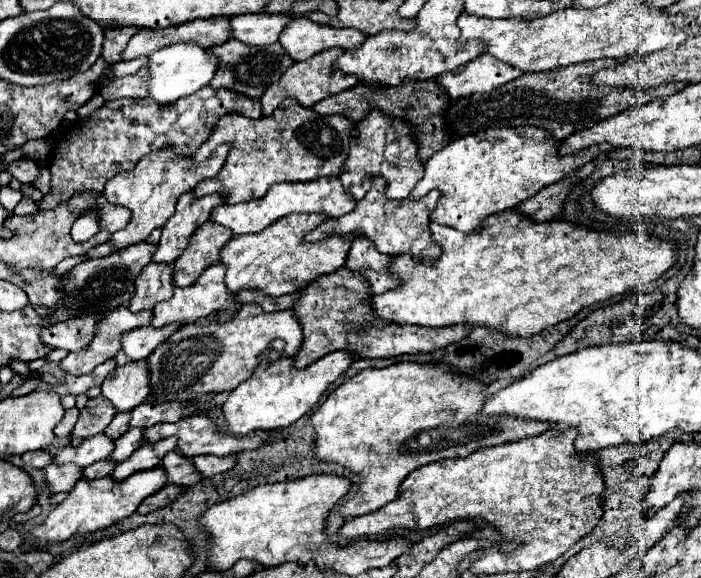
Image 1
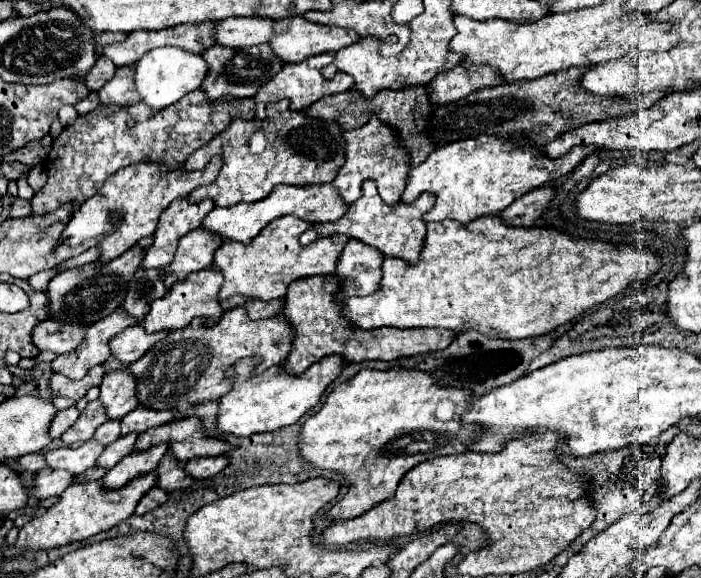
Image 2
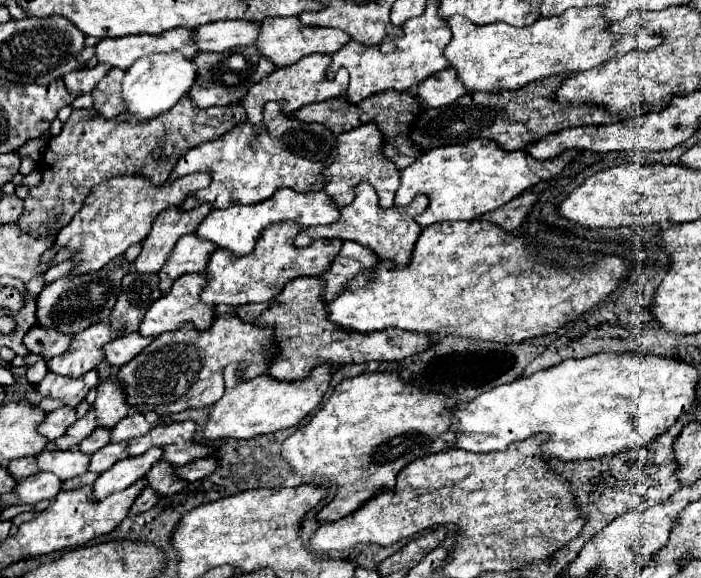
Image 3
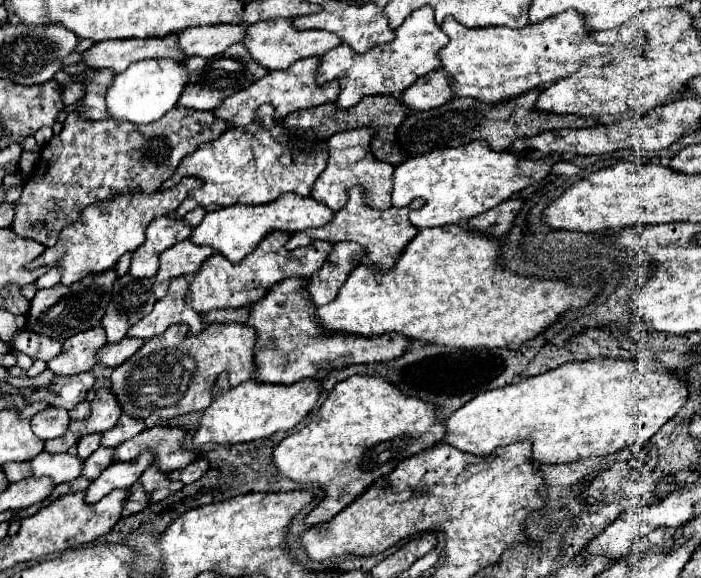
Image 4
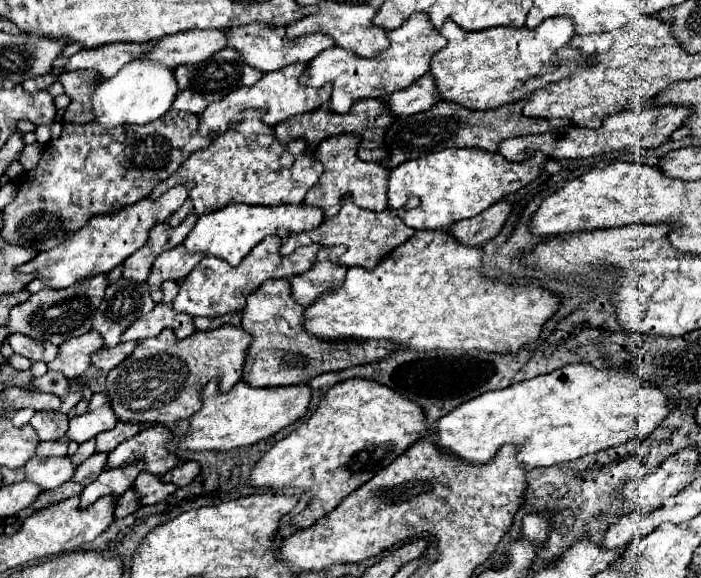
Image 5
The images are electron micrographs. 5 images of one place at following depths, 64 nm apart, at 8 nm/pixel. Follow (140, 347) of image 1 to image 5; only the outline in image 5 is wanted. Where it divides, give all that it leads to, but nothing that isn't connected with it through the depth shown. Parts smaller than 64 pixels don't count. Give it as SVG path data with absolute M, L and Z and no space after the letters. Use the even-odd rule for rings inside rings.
M120 342L114 348L100 348L98 352L92 354L92 364L102 370L112 370L122 360L126 360L136 346L138 346L138 342Z

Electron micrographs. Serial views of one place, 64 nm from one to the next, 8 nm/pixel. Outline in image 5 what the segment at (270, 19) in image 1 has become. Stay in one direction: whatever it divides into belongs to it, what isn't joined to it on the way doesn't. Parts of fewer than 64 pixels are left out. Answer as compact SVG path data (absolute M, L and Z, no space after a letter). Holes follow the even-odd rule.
M186 30L176 36L164 36L144 58L164 62L170 68L208 60L218 50L226 48L228 30Z

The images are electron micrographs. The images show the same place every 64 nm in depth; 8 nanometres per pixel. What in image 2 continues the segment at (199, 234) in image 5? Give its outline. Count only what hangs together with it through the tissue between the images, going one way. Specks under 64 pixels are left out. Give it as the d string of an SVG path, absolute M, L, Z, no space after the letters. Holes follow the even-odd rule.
M314 184L314 186L276 186L264 200L252 202L252 204L236 204L228 208L214 208L202 222L202 228L208 232L220 234L224 240L236 240L236 242L250 242L260 230L270 224L274 218L294 214L302 220L308 220L312 224L316 222L332 222L340 220L348 210L348 204L342 200L340 192L332 184Z

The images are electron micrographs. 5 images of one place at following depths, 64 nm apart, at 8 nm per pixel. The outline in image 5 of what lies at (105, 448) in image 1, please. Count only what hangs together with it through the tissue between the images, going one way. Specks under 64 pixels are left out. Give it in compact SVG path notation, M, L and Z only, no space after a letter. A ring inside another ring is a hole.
M34 456L32 460L28 460L24 468L26 468L26 480L32 480L42 490L52 490L62 486L76 472L76 464L68 456L60 456L60 458Z

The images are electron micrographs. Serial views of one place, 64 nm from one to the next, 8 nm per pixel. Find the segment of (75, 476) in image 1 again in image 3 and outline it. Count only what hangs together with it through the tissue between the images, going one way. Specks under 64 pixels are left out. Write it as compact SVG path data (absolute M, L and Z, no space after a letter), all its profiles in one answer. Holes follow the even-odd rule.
M38 472L16 486L14 492L4 494L2 500L10 506L36 504L40 500L52 500L60 492L62 480L52 472Z

